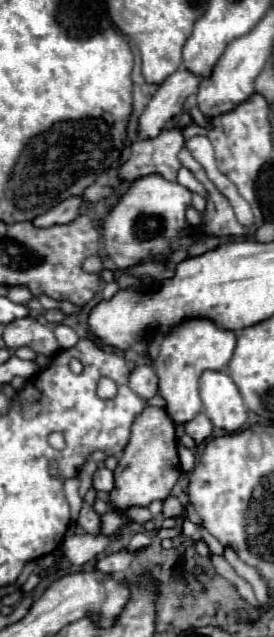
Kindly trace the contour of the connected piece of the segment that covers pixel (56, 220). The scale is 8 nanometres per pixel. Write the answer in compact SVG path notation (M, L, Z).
M68 198L66 202L60 202L52 210L48 210L46 214L34 218L32 224L36 228L48 228L48 226L54 226L54 224L68 224L80 214L80 208L82 208L80 198Z

